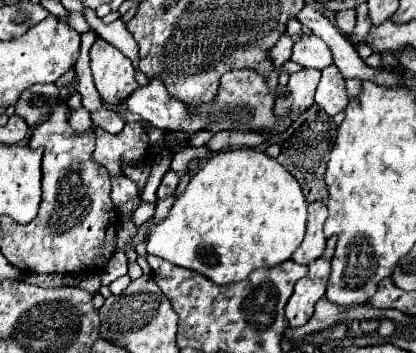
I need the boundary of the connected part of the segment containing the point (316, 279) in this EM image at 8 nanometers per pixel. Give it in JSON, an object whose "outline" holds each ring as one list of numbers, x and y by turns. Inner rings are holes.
{"outline":[[331,238,331,244,325,250,325,254,309,264,309,274,295,284,295,292,291,294,285,306,285,318,291,328,303,326,311,318,315,302,325,294,333,248,335,248,335,238]]}

